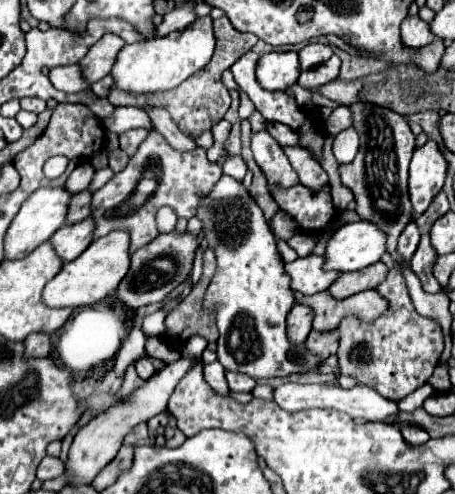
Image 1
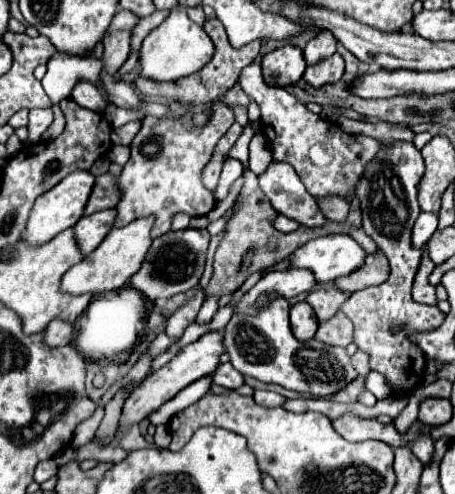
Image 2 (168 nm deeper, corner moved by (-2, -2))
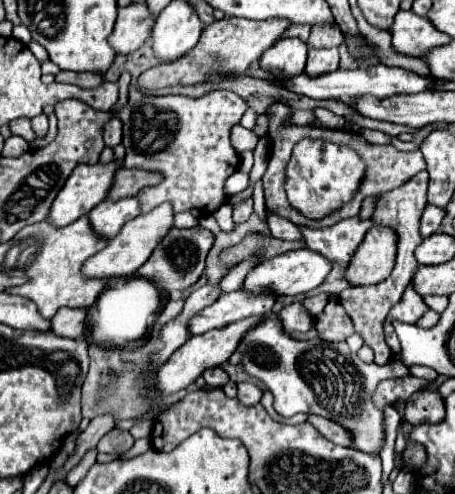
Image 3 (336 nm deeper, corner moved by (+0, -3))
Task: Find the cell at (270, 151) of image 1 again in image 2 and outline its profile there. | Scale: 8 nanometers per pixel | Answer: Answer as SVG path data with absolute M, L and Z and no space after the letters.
M270 162L270 166L258 176L258 184L280 214L310 228L326 222L324 214L318 210L316 198L308 194L290 164Z

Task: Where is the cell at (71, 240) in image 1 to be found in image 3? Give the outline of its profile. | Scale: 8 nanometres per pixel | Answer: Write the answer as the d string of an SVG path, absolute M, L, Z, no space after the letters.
M128 197L128 199L118 199L118 201L106 199L104 203L96 205L88 217L90 217L94 231L100 237L112 239L120 233L120 229L124 227L126 221L130 221L138 215L140 215L138 197Z

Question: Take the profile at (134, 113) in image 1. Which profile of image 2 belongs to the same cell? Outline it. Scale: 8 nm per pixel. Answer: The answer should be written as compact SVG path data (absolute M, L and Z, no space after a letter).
M58 54L48 62L48 72L42 78L42 86L44 86L44 92L48 94L48 98L54 104L58 104L72 96L72 90L76 84L90 82L92 86L96 86L100 90L106 104L112 106L112 102L104 90L100 72L102 72L102 62L96 56L84 56L80 60L78 56L60 56Z

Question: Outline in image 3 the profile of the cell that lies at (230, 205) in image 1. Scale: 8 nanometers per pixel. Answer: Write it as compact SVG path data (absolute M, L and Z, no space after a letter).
M276 315L266 317L256 329L248 331L238 345L238 351L242 353L244 369L272 391L274 409L280 417L292 417L296 413L320 415L348 429L352 437L350 449L372 455L378 455L382 451L384 415L382 409L374 405L372 395L382 379L408 375L408 367L402 361L392 359L384 365L364 363L356 353L348 349L344 341L296 341L284 333Z

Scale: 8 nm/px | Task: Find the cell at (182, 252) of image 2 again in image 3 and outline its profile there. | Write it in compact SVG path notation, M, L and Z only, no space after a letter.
M196 225L192 229L176 229L174 227L174 229L170 229L168 237L164 237L164 241L154 249L152 257L142 265L138 275L154 281L158 287L162 287L166 291L188 289L202 275L204 261L206 261L208 251L212 249L212 245L214 245L214 235L200 225Z

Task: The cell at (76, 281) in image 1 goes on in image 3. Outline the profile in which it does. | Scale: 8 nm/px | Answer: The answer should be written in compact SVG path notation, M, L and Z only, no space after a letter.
M162 203L160 207L152 209L150 213L142 213L136 219L130 219L122 231L110 239L110 245L106 245L102 251L98 251L94 257L90 257L84 263L84 275L86 277L98 277L98 279L110 279L110 277L132 277L152 255L152 251L158 247L158 243L166 237L166 233L174 227L174 211L170 203Z

